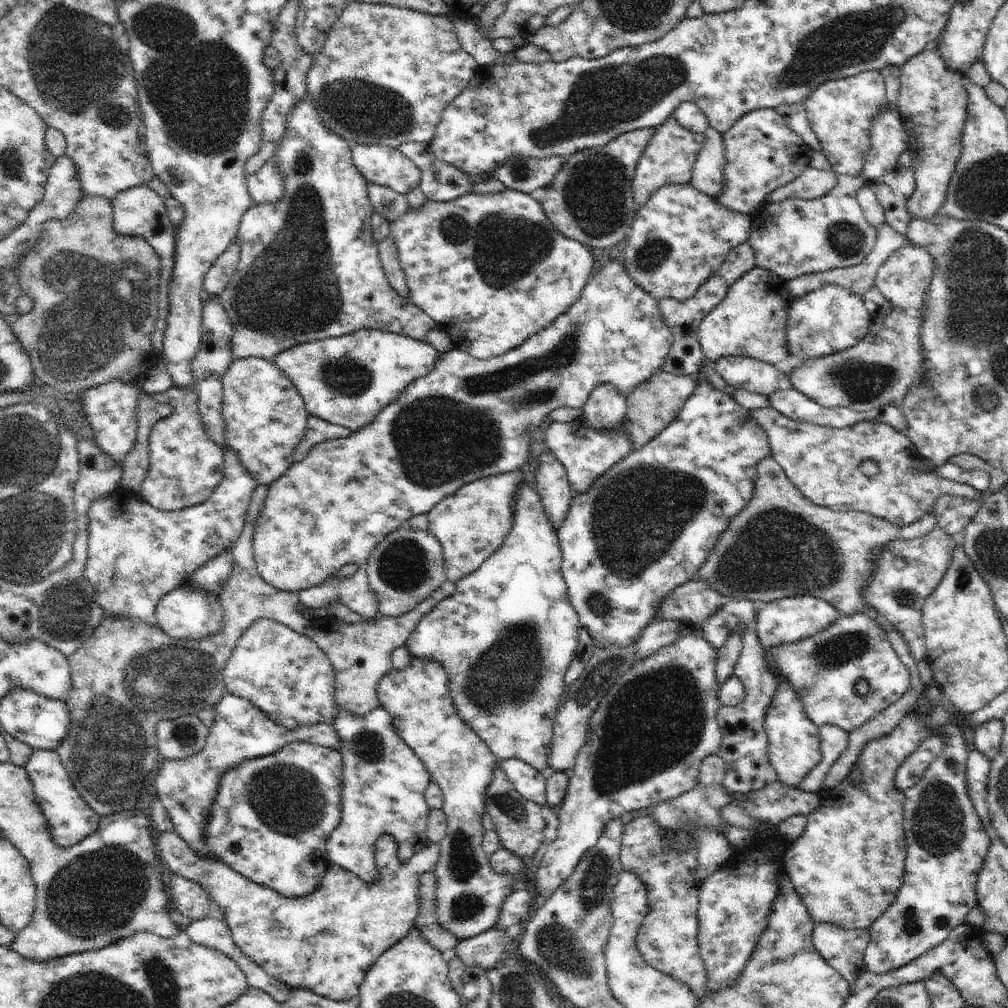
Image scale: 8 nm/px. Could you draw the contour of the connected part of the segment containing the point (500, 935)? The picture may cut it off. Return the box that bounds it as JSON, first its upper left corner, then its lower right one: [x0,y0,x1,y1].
[453,929,512,971]

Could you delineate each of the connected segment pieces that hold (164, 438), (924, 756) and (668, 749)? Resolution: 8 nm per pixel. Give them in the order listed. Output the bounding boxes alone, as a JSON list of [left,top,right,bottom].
[[141,385,225,511],[893,737,945,793],[530,634,722,896]]

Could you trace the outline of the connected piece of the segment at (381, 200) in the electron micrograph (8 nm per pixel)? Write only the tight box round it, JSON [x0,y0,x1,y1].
[367,183,409,223]

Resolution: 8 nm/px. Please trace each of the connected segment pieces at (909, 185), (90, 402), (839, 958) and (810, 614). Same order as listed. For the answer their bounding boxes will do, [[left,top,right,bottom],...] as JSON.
[[871,164,915,235],[83,380,144,466],[813,923,870,984],[757,595,843,649]]

